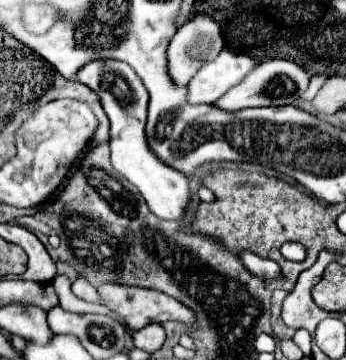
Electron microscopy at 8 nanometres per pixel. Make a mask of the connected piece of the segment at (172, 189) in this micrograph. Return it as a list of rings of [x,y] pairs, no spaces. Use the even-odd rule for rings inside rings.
[[[91,60],[79,68],[75,80],[89,86],[99,98],[101,106],[111,122],[111,164],[117,172],[121,172],[147,200],[149,210],[163,220],[183,220],[187,206],[191,202],[189,182],[181,172],[163,164],[155,154],[149,150],[145,140],[145,122],[147,122],[147,102],[149,94],[141,84],[141,78],[129,68],[125,62],[117,60]]]

